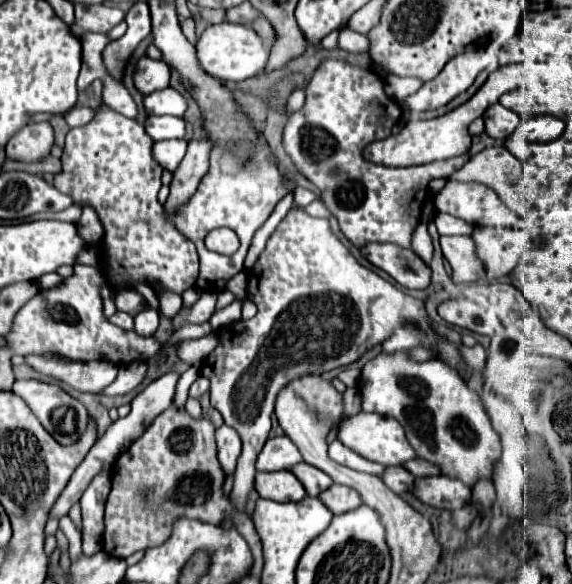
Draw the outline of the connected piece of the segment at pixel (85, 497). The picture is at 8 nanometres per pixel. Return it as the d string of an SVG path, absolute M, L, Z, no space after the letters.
M102 470L80 498L82 506L82 552L92 556L102 550L104 504L110 492L110 472Z

